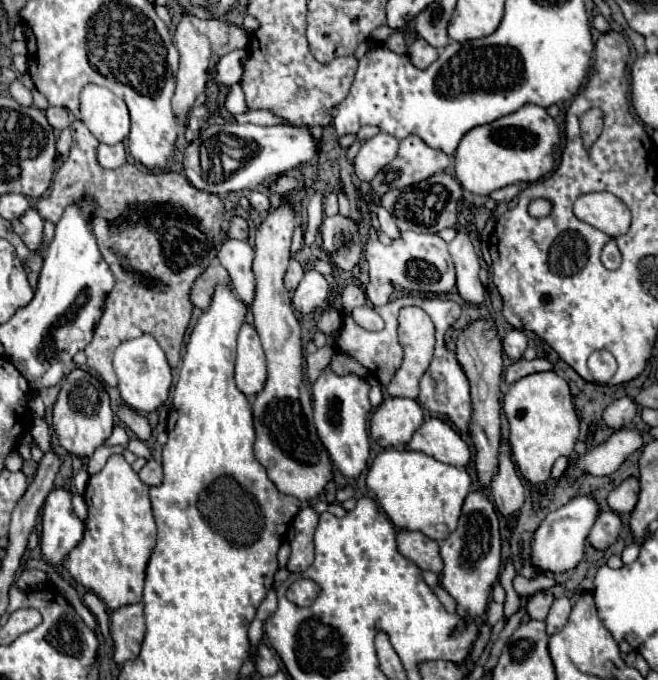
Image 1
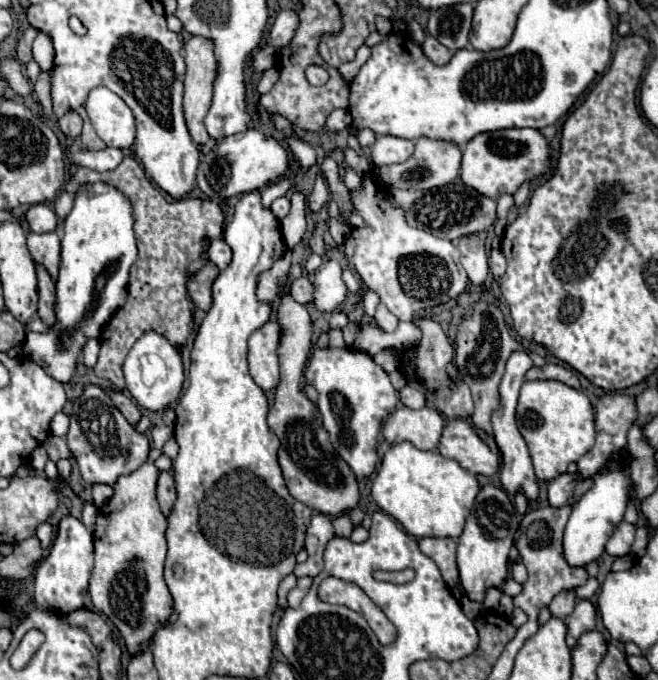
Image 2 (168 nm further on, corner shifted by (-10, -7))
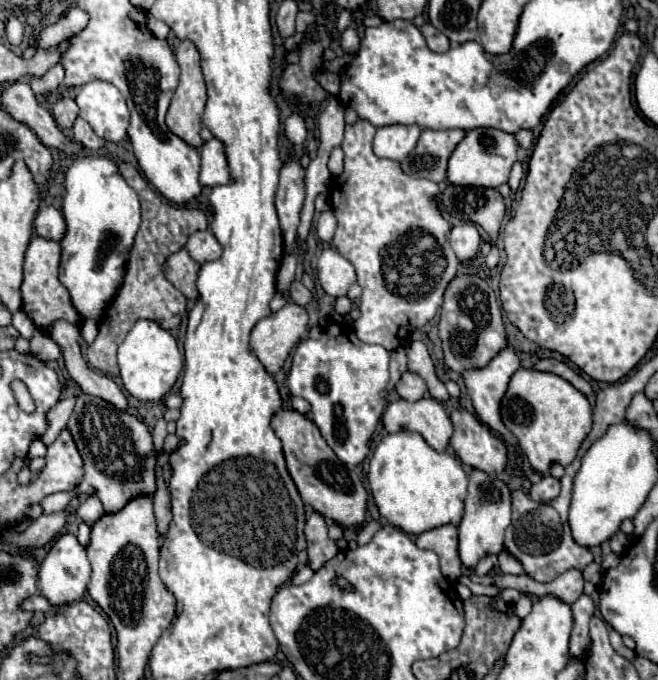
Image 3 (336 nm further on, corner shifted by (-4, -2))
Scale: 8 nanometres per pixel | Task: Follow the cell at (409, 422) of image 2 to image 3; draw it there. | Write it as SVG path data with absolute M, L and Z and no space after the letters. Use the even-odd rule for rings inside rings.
M402 398L394 400L382 414L382 424L386 432L418 432L428 442L428 446L438 452L448 448L448 440L452 436L450 418L442 404L434 398L422 398L418 402L406 402Z

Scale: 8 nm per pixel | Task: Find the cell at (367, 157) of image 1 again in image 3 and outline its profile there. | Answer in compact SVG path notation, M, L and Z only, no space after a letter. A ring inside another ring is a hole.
M384 126L376 130L374 136L374 154L380 158L388 158L388 160L404 160L416 146L420 136L420 128L418 126Z

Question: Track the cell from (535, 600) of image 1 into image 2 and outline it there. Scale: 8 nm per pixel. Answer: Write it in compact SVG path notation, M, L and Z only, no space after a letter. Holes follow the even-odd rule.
M564 589L564 591L560 591L560 593L552 599L552 603L550 603L548 607L550 607L550 611L552 611L554 617L560 617L560 619L568 617L568 615L574 611L574 607L576 607L576 593L574 593L574 589Z

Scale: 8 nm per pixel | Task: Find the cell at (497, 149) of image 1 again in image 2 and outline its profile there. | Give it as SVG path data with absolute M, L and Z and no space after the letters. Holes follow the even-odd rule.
M500 129L492 133L482 133L470 139L462 151L460 179L466 187L472 187L486 197L498 199L504 193L516 193L516 189L524 181L546 173L548 159L548 141L536 129Z

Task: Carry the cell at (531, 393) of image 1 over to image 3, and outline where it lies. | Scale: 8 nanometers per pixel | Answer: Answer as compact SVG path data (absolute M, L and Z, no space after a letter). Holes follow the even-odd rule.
M528 368L514 372L506 396L502 398L500 414L508 430L518 438L530 466L542 476L550 472L554 462L568 466L592 428L592 408L584 394L556 374Z

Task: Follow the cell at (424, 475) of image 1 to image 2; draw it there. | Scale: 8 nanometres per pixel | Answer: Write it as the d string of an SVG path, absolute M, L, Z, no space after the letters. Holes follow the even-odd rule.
M410 441L392 445L380 463L378 475L372 483L372 497L376 505L394 517L406 533L416 539L422 537L452 537L458 539L470 507L480 491L476 477L462 469L458 461L440 455L438 451L416 449Z

